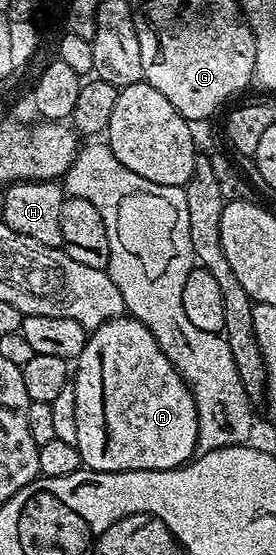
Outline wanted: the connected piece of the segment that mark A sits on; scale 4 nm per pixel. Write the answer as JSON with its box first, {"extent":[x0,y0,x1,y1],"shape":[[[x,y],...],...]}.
{"extent":[71,315,198,473],"shape":[[[121,315],[102,323],[89,332],[84,350],[75,362],[74,380],[71,384],[74,387],[74,415],[78,423],[78,439],[75,447],[80,452],[81,462],[87,468],[96,473],[125,473],[127,469],[178,469],[181,465],[193,460],[194,452],[197,450],[198,419],[196,418],[196,404],[192,398],[192,392],[188,390],[188,384],[180,378],[179,371],[172,366],[170,359],[166,359],[166,355],[160,350],[154,339],[154,335],[136,317]]]}

